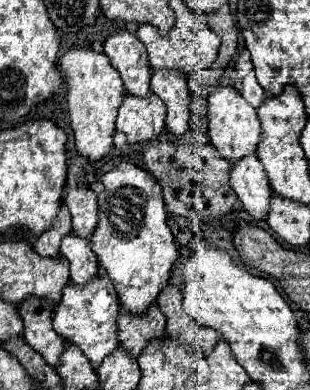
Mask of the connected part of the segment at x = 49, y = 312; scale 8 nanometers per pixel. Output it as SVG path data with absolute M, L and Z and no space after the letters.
M31 298L19 306L19 314L25 322L23 340L43 354L49 366L57 368L65 340L53 330L53 308L41 298Z

